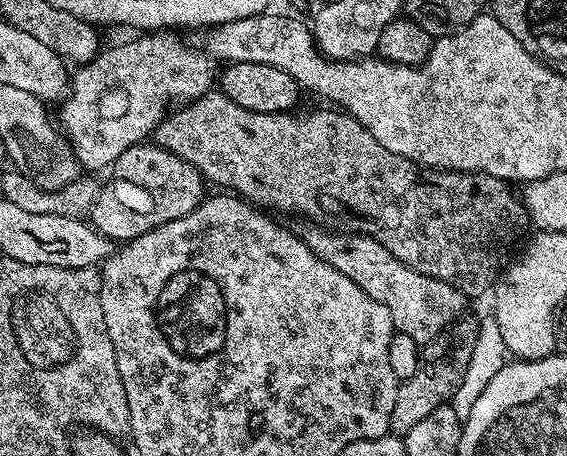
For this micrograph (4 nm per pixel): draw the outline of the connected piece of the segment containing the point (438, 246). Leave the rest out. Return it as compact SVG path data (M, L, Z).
M211 89L207 95L171 110L155 128L152 139L159 147L191 163L203 179L219 183L219 188L237 193L251 204L264 209L279 207L294 215L307 215L318 225L333 225L347 233L372 237L392 257L416 269L416 273L459 287L467 297L489 292L498 282L510 246L528 227L526 204L514 196L515 188L500 177L475 171L439 171L437 167L422 167L408 157L388 153L360 121L341 110L328 110L332 111L314 111L306 116L256 113L236 105L221 90Z

